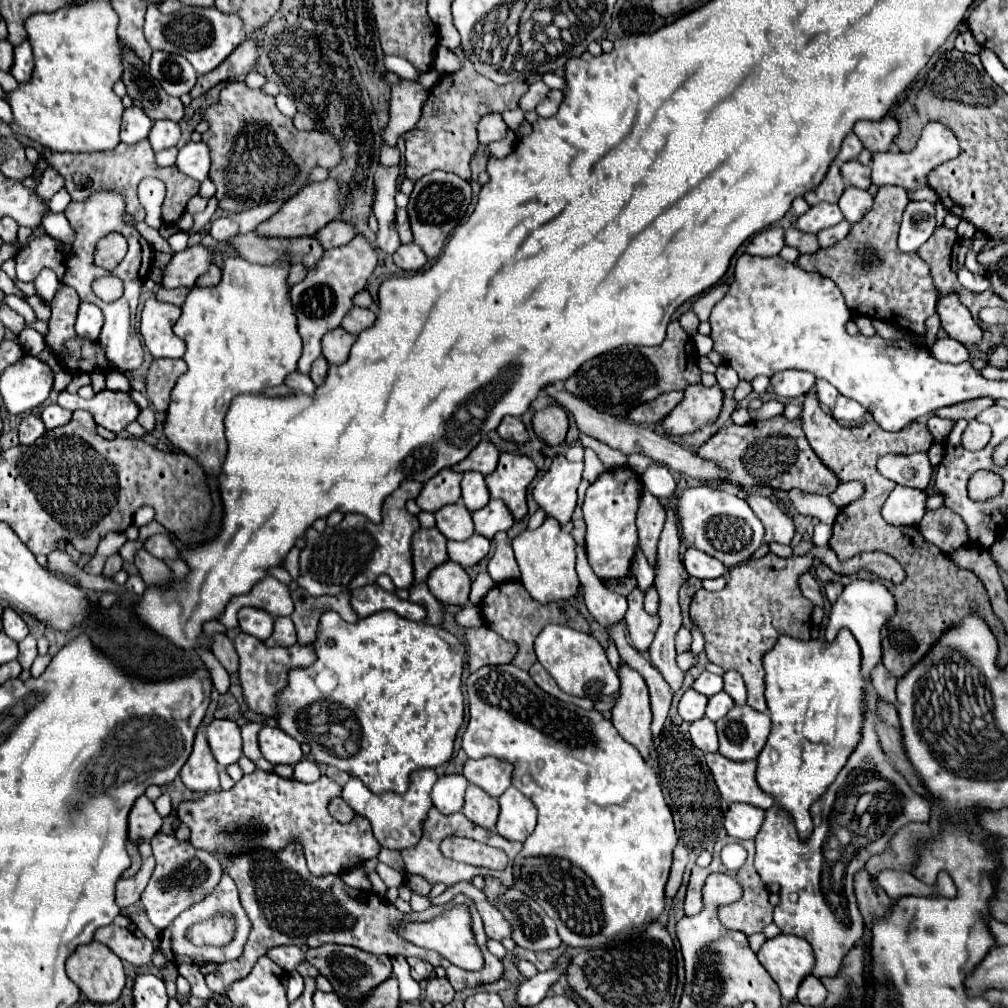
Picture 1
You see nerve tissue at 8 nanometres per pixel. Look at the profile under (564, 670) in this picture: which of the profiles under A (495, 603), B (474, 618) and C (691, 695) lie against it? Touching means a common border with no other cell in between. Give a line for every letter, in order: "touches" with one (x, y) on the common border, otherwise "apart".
A: touches (555, 624)
B: apart
C: apart

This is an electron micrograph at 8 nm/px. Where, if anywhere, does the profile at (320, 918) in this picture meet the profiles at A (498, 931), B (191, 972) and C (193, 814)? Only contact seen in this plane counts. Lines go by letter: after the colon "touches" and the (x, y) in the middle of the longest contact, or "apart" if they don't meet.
A: touches (482, 925)
B: touches (211, 989)
C: touches (279, 850)

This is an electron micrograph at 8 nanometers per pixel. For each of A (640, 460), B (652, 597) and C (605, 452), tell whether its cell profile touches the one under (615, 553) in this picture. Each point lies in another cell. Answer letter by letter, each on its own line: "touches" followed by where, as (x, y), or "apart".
A: touches (634, 471)
B: apart
C: touches (617, 468)

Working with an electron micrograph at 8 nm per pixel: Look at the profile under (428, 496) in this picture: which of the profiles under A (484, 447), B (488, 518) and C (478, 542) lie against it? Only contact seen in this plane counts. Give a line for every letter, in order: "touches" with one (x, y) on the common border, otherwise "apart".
A: touches (455, 471)
B: apart
C: apart

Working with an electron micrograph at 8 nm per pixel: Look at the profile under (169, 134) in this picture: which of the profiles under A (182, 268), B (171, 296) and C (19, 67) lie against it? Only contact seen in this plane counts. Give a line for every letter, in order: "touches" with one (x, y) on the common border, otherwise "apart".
A: apart
B: apart
C: apart

